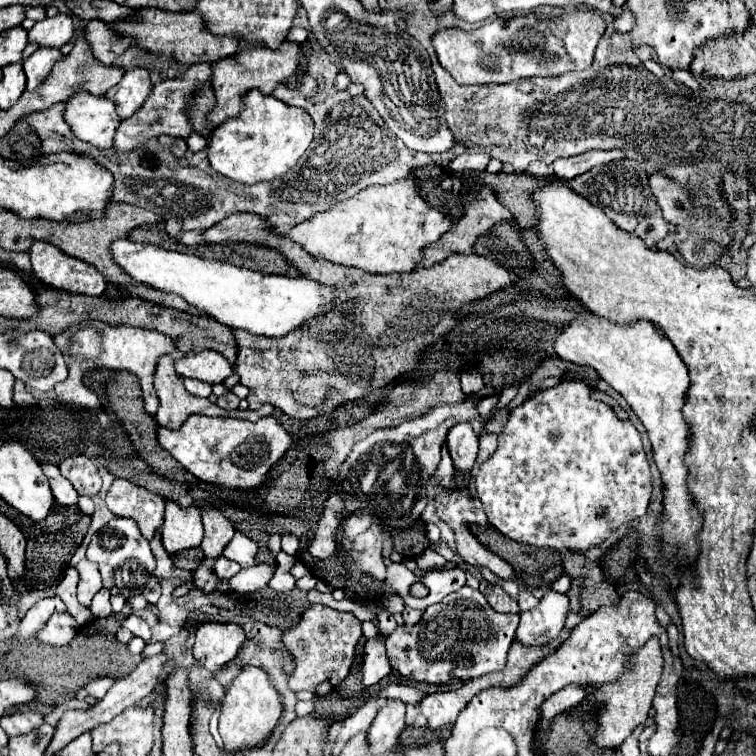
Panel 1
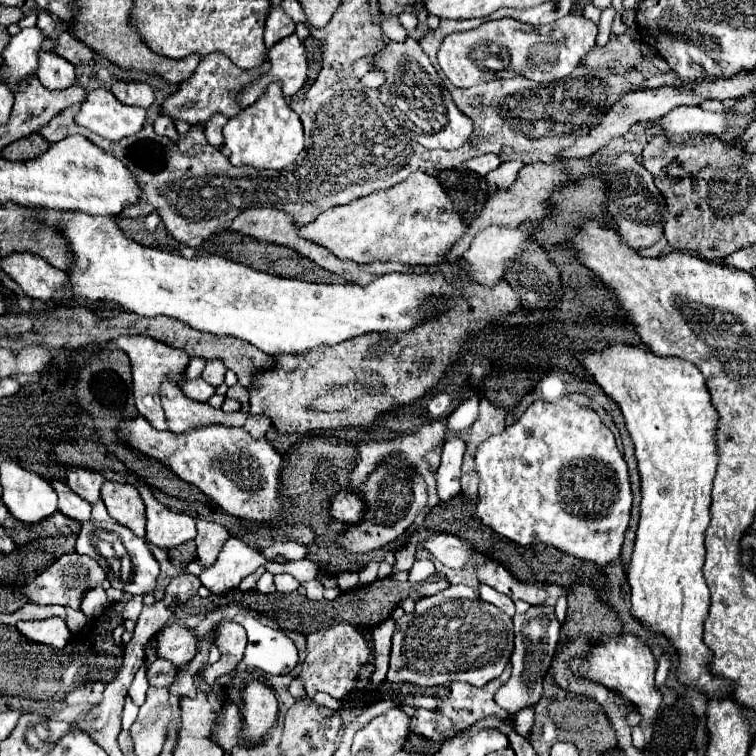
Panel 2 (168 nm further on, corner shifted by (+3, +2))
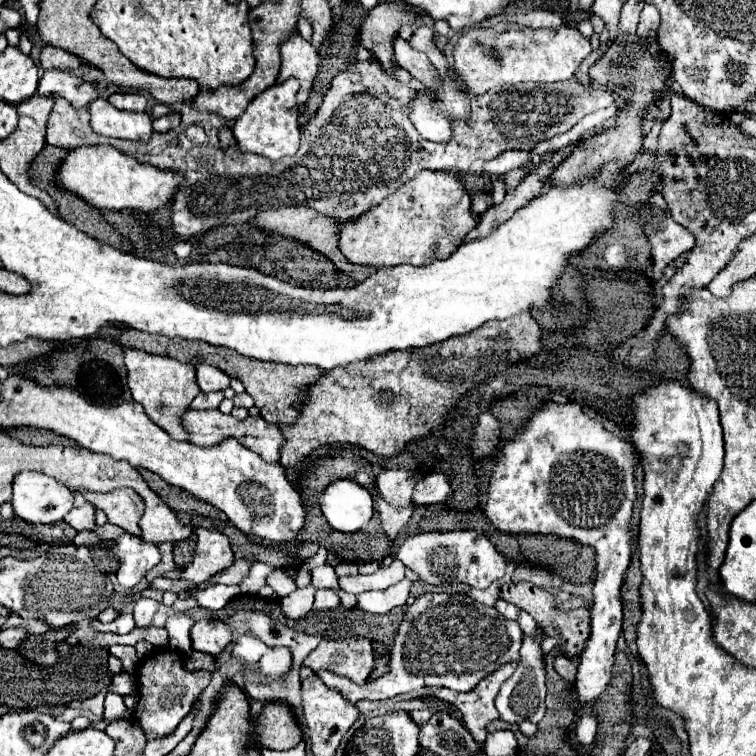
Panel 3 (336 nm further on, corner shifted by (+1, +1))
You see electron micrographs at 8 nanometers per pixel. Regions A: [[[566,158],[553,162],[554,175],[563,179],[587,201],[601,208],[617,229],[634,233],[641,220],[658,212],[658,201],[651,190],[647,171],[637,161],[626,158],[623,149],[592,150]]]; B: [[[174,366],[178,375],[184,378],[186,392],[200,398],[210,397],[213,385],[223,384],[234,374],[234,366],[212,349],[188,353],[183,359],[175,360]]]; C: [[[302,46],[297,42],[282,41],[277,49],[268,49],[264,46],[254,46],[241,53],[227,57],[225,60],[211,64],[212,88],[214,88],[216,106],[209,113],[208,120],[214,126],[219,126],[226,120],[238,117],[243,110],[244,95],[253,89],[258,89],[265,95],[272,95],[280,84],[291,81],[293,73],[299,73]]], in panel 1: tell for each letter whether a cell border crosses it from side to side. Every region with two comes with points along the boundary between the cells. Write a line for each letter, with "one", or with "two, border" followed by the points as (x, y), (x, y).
A: two, border (625, 158), (613, 159), (597, 164), (567, 182)
B: two, border (184, 378), (191, 377), (212, 385)
C: one

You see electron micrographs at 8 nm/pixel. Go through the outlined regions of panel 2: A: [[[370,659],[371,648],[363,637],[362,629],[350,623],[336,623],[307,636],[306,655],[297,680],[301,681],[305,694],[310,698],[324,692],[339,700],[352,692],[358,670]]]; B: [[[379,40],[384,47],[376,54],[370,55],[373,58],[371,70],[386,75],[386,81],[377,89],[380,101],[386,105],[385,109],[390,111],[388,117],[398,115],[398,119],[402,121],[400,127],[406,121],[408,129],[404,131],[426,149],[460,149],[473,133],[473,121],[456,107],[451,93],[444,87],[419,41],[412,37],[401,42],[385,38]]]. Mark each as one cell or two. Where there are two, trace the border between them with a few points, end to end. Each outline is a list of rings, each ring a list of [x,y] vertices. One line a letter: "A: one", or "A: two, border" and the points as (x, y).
A: one
B: one

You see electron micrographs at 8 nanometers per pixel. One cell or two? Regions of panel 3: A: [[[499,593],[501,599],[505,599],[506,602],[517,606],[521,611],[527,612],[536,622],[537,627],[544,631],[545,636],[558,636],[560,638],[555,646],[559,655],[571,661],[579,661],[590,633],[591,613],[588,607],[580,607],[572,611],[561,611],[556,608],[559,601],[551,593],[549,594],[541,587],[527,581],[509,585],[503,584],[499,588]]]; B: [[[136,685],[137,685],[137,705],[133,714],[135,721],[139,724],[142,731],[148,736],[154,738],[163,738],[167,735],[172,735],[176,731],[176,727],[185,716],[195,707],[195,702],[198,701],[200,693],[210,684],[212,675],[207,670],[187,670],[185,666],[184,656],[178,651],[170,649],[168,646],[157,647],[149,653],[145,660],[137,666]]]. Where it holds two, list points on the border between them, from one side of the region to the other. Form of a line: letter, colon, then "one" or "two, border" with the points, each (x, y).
A: one
B: one

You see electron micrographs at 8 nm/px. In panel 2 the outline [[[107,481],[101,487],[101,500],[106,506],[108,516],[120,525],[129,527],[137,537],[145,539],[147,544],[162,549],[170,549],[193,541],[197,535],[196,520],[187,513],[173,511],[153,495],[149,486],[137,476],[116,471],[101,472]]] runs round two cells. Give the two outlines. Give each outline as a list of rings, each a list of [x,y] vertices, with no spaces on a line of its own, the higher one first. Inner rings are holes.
[[[116,471],[101,472],[107,481],[130,483],[141,492],[146,507],[146,538],[147,544],[162,549],[170,549],[193,541],[197,535],[196,520],[187,513],[173,511],[165,507],[163,502],[153,495],[149,486],[137,476]]]
[[[104,481],[101,500],[113,521],[129,527],[137,537],[146,538],[146,507],[135,485]]]

